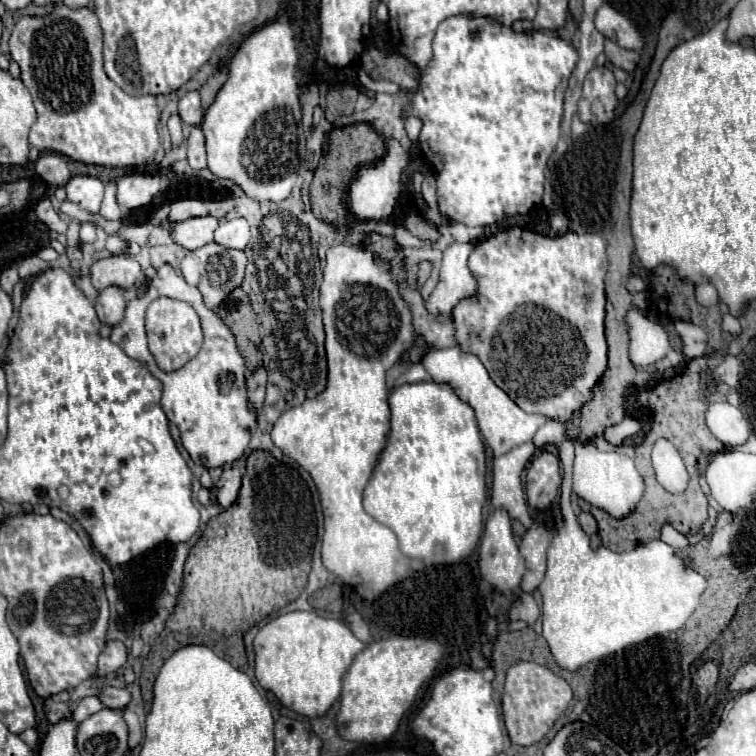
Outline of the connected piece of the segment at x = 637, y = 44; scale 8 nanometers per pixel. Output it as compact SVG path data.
M601 5L595 15L595 27L599 33L603 33L607 39L615 41L623 49L641 49L643 47L643 37L635 23L619 13L611 5Z

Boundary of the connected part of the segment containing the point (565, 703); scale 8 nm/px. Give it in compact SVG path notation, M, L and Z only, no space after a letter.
M519 663L507 671L507 683L503 691L503 721L513 745L527 747L541 741L553 723L567 711L573 691L565 679L557 677L555 681L555 677L557 675L553 671L537 663Z

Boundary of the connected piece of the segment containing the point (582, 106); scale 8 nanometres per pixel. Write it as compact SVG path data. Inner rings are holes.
M595 67L587 73L583 95L579 99L579 119L583 123L605 125L615 119L617 95L615 77L607 67Z

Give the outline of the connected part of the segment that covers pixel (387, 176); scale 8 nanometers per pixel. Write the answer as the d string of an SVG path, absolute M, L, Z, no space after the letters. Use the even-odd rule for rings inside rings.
M387 139L387 155L367 167L361 167L357 171L355 181L349 187L347 193L347 205L353 215L359 219L387 219L393 213L393 205L401 191L401 171L405 167L405 153L401 145L395 139Z

